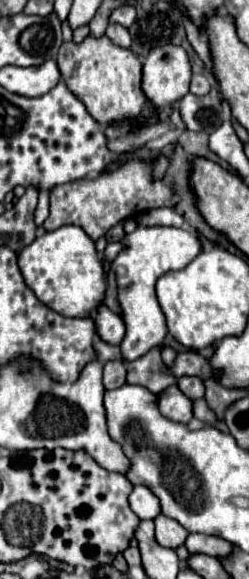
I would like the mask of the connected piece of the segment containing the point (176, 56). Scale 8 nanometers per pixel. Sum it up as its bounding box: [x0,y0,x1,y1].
[143,47,191,105]

